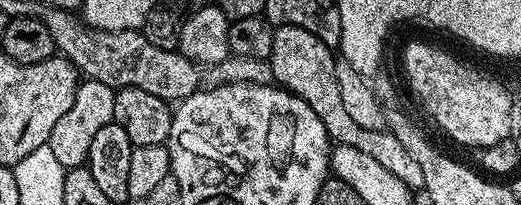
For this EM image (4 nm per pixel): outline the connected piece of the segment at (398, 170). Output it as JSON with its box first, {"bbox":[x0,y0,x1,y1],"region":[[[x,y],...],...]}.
{"bbox":[267,25,424,188],"region":[[[299,25],[274,26],[271,53],[267,62],[273,71],[274,80],[284,90],[297,95],[303,101],[307,101],[307,105],[311,105],[311,109],[315,109],[315,117],[319,117],[319,121],[323,121],[323,129],[329,134],[329,138],[334,144],[351,145],[351,149],[359,149],[359,153],[368,153],[371,157],[375,157],[375,161],[379,161],[379,165],[383,165],[383,169],[387,169],[387,173],[393,173],[395,177],[399,177],[399,181],[403,181],[409,188],[424,188],[423,169],[419,169],[419,164],[416,161],[411,161],[411,153],[407,153],[407,149],[403,149],[403,145],[390,131],[362,125],[357,119],[347,115],[347,108],[343,105],[343,97],[339,97],[339,81],[335,77],[337,59],[334,48],[319,41],[319,37],[315,37],[315,33],[307,33],[307,29],[299,29]]]}

